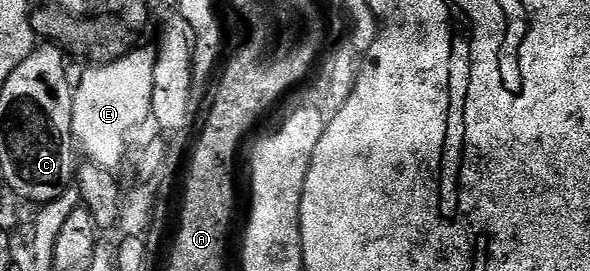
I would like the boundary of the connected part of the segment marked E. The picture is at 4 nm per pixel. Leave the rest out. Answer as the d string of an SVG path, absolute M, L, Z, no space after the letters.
M135 47L128 55L116 59L107 65L91 64L90 69L82 73L82 78L76 81L74 89L74 102L72 103L72 127L74 139L79 150L86 152L85 160L91 165L99 165L105 169L117 170L117 165L126 157L126 140L130 132L137 125L151 120L153 68L157 63L157 52L153 48L142 49Z

